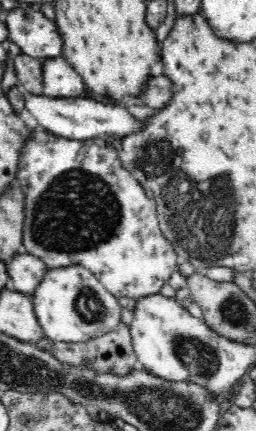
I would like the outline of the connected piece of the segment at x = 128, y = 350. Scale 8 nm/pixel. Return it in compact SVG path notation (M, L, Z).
M121 324L118 330L112 331L97 340L88 341L85 344L53 343L49 353L64 367L77 369L83 367L86 370L93 371L95 376L103 374L114 374L119 377L128 376L139 367L130 328L125 324Z

